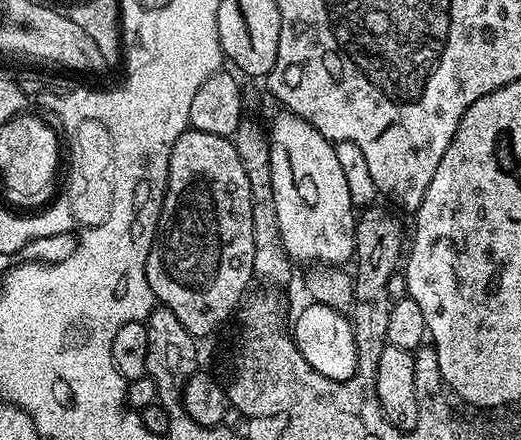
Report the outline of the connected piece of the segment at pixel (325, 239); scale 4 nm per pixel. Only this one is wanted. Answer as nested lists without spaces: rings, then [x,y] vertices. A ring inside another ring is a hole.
[[[280,110],[280,113],[273,118],[272,129],[267,129],[266,137],[268,139],[268,149],[270,150],[270,175],[274,177],[274,206],[278,206],[278,230],[282,230],[282,242],[289,257],[291,257],[293,261],[314,260],[310,262],[315,262],[317,265],[347,265],[347,260],[349,263],[354,256],[356,246],[356,233],[354,229],[356,227],[357,217],[354,215],[354,205],[350,198],[350,190],[346,187],[346,177],[342,175],[342,166],[338,162],[336,144],[333,143],[333,141],[327,140],[322,134],[318,134],[318,130],[314,130],[314,126],[310,126],[310,122],[298,118],[287,110]]]

